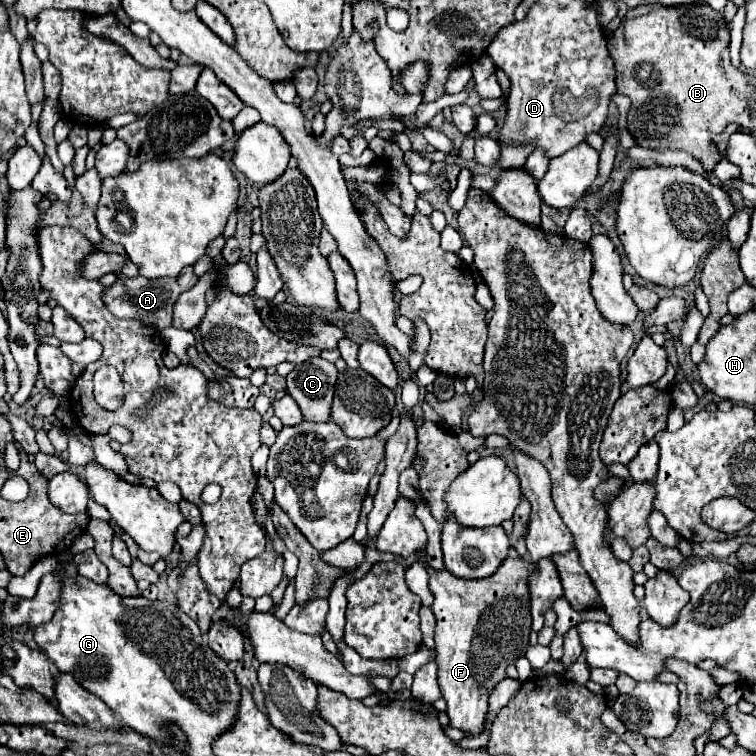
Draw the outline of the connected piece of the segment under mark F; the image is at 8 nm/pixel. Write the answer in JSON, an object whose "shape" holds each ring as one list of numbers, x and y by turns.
{"shape":[[507,557,495,575,477,581,459,579,445,569,433,571,427,567,429,587,435,595,431,609,437,617,435,661,439,665,439,687,447,701,451,727,469,731,469,735,483,731,491,691,505,679,505,669,525,655,531,633,531,597,527,579,533,571,535,563,519,557]]}

